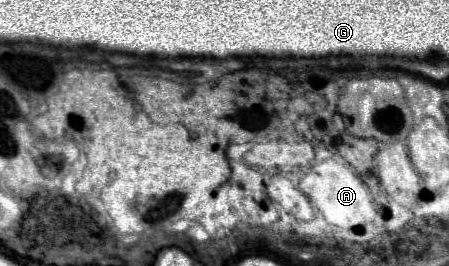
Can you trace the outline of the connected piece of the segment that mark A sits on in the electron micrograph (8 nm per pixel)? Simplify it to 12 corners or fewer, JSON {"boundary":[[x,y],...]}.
{"boundary":[[342,160],[314,164],[300,190],[338,228],[372,222],[376,204]]}

